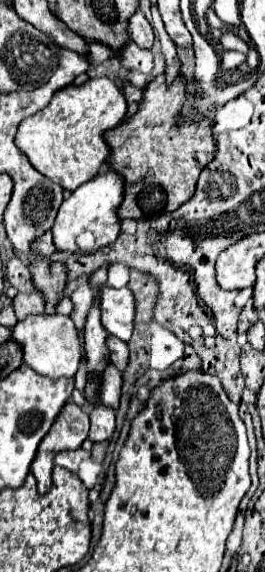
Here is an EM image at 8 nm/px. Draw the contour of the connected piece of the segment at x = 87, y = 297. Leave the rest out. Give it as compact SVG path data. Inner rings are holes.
M88 275L78 279L78 289L70 295L70 299L74 303L74 311L70 313L70 319L74 321L76 329L82 333L84 331L84 323L86 323L86 315L90 311L92 299L94 299L94 289L88 285Z

